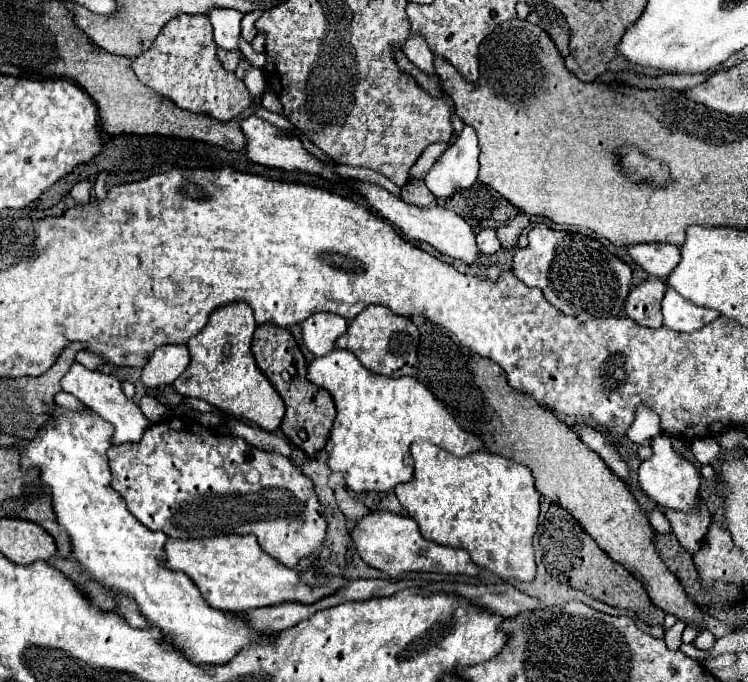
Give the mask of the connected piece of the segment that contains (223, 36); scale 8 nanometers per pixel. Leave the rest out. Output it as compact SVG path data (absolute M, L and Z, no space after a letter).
M216 8L208 12L208 18L214 28L214 42L224 50L238 50L240 38L240 20L244 14L236 10Z

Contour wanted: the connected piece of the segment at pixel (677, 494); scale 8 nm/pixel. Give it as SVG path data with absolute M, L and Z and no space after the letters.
M656 436L652 446L654 446L654 456L650 460L642 462L640 468L638 468L640 488L652 500L656 500L656 504L660 504L660 506L674 508L674 510L692 510L694 504L696 504L696 492L700 488L700 476L696 472L696 468L688 460L680 458L674 452L668 436Z

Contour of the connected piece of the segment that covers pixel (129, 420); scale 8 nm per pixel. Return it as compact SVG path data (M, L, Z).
M74 362L74 366L62 378L62 390L68 394L74 394L82 404L92 408L96 414L100 414L106 422L110 422L114 426L114 434L112 434L114 444L136 442L138 438L142 438L144 430L148 428L148 420L142 416L140 408L124 396L116 376L108 376L108 374L102 374L96 370L88 370L82 364Z

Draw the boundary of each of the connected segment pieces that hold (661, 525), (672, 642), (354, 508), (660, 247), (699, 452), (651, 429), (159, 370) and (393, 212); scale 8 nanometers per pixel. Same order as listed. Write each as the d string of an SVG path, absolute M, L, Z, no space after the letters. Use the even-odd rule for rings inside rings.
M646 510L646 518L650 522L650 526L656 530L656 532L670 532L670 522L666 520L666 516L660 512L660 510Z
M676 622L670 630L666 630L664 640L670 650L678 650L678 646L682 644L682 632L684 632L684 622Z
M338 486L338 488L334 490L334 494L336 494L336 502L338 502L342 514L344 514L350 522L354 522L356 518L364 518L364 516L370 514L370 510L368 510L360 500L352 498L346 488L340 488L340 486Z
M636 244L628 248L632 260L650 276L664 278L680 262L680 248L674 244Z
M696 438L694 440L694 448L692 448L692 454L696 456L696 460L704 466L710 466L712 462L716 462L720 458L720 446L714 438Z
M640 406L636 410L636 420L628 430L628 438L636 444L650 444L650 440L656 434L660 434L658 416L652 410L648 410L646 406Z
M160 346L148 364L142 368L142 384L146 388L160 388L162 384L172 384L190 364L190 354L186 346Z
M354 180L350 184L352 188L356 188L356 192L360 192L386 220L390 220L392 224L396 224L410 240L424 240L428 242L430 246L434 246L436 250L452 256L452 258L458 258L458 260L464 260L466 264L474 266L476 264L476 258L478 258L478 250L476 250L476 242L474 242L474 232L472 228L458 216L454 214L452 210L446 210L446 208L440 208L440 206L430 206L430 208L420 208L420 206L414 206L414 204L408 204L396 196L392 196L390 192L386 192L384 188L380 186L374 186L374 184L368 184L368 182L360 182L360 180Z

